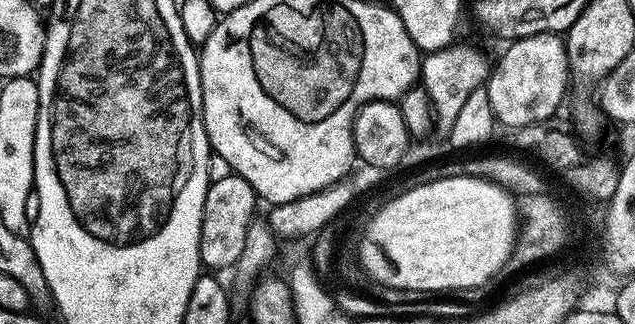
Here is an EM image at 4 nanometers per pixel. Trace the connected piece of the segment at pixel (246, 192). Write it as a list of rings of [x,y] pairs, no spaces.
[[[231,175],[226,179],[211,182],[206,191],[206,203],[202,211],[202,231],[200,232],[200,264],[205,270],[232,269],[246,247],[246,231],[257,216],[256,192],[246,183],[246,179]]]

